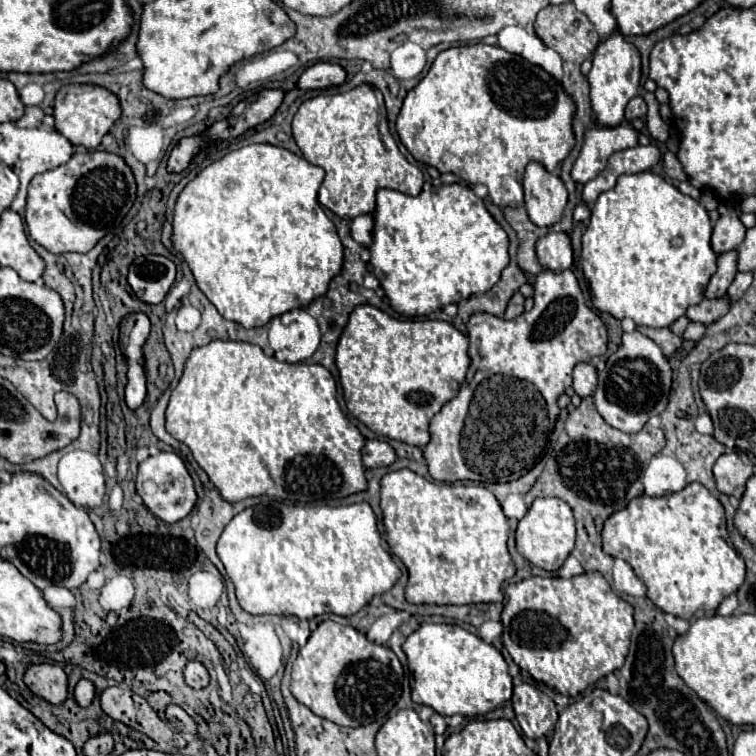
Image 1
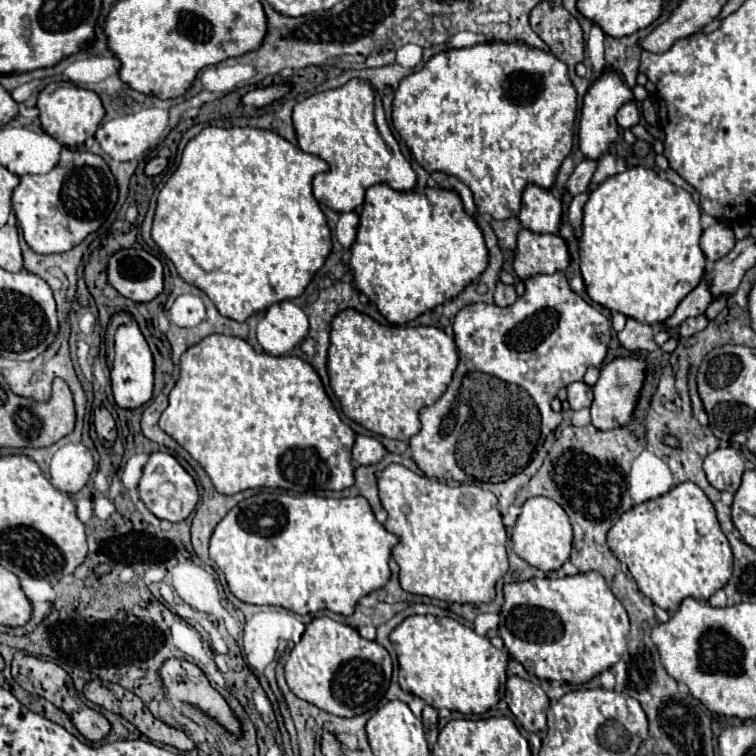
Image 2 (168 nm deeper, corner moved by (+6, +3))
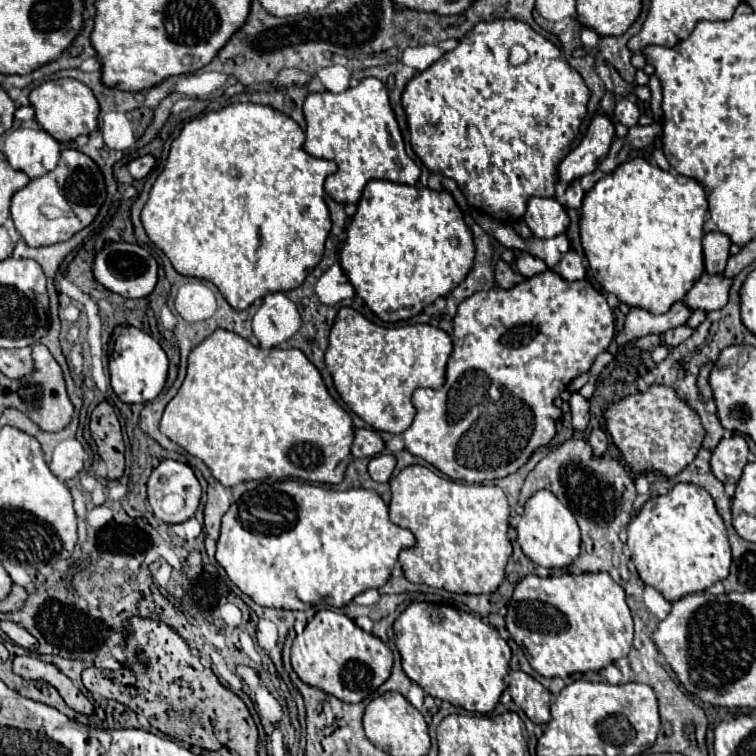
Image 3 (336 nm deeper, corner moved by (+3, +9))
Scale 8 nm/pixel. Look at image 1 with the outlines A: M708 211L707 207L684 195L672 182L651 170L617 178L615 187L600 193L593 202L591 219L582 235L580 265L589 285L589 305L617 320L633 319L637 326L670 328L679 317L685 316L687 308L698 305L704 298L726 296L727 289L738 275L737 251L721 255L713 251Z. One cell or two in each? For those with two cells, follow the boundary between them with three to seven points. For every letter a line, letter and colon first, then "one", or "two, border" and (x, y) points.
A: two, border (718, 255), (715, 262), (716, 268), (704, 289), (704, 297)

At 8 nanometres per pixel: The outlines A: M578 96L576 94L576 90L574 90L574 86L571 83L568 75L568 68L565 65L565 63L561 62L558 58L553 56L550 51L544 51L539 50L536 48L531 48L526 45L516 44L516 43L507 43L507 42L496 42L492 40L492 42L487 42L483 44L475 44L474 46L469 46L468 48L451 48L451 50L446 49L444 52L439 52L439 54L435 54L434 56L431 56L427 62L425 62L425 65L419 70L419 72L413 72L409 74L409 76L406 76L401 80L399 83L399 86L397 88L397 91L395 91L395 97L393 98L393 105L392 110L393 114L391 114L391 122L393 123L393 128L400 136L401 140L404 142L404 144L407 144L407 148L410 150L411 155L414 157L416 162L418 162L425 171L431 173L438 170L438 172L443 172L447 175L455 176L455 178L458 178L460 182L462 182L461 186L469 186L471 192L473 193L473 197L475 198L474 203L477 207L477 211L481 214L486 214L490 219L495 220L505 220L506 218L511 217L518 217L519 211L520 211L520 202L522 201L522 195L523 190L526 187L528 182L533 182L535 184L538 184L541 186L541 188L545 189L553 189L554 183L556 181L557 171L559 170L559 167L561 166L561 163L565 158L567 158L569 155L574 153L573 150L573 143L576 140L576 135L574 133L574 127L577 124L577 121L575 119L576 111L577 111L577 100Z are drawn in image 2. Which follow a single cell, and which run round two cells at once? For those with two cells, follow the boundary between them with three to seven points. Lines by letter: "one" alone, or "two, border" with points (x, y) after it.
A: one

